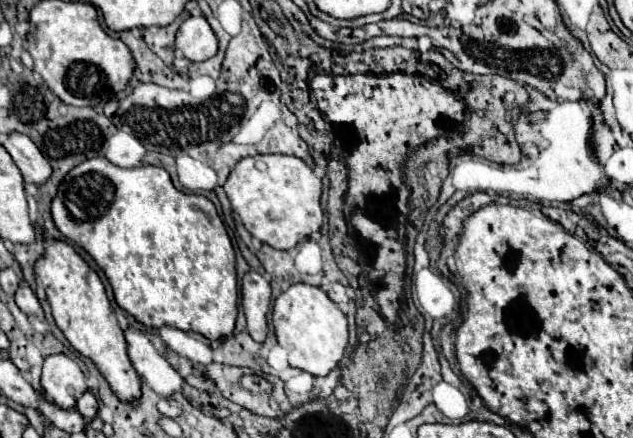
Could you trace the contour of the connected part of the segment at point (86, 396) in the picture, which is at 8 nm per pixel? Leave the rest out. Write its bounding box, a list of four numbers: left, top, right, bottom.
[77,390,97,420]

